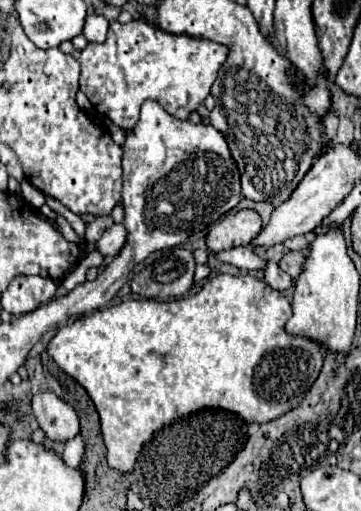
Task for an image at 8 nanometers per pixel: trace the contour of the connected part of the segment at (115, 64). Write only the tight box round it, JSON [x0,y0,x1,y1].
[80,20,228,134]

